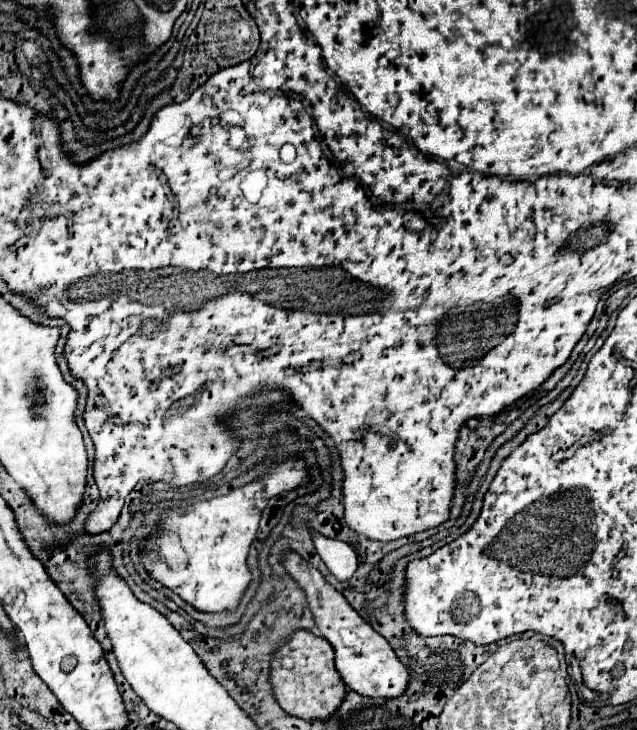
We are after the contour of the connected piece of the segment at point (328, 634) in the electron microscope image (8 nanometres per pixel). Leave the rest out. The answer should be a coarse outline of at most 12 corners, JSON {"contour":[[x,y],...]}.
{"contour":[[285,568],[305,590],[317,632],[347,688],[399,698],[409,672],[321,572]]}

